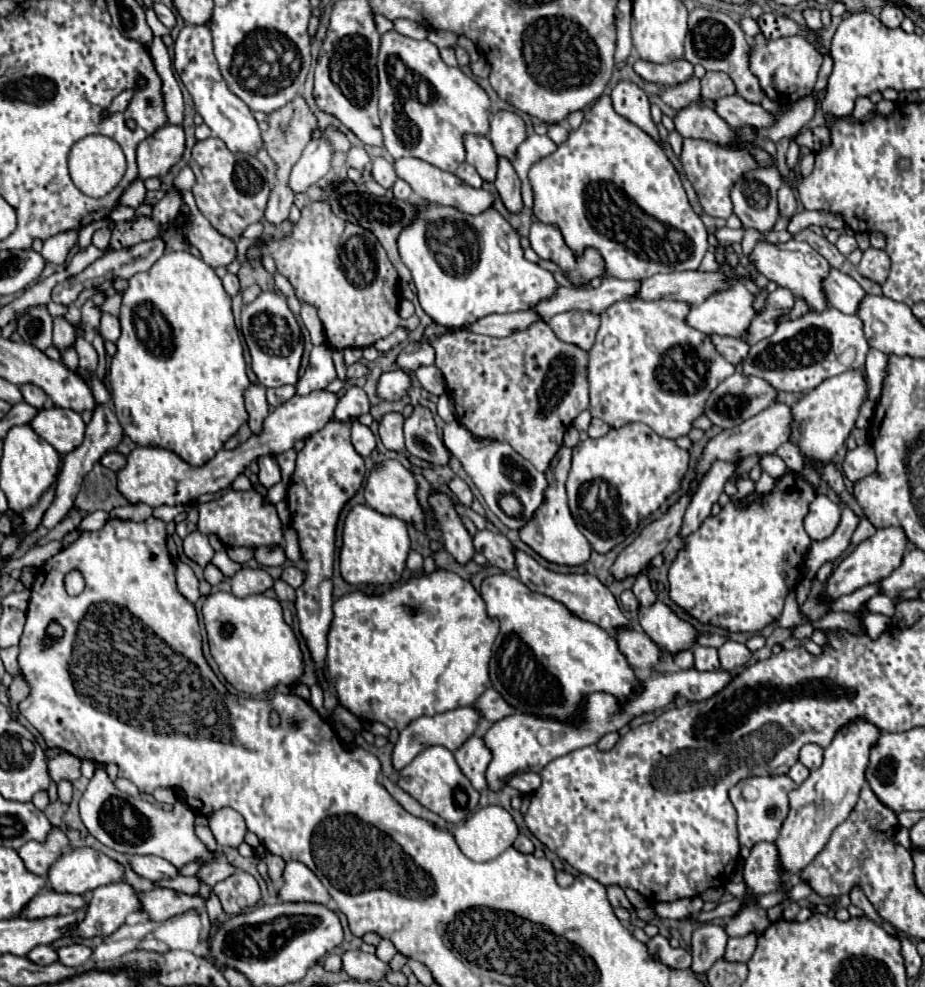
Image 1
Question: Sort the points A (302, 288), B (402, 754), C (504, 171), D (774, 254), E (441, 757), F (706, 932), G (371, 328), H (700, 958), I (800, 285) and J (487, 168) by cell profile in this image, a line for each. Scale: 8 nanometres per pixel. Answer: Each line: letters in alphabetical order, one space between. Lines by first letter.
A G
B
C
D I
E
F H
J

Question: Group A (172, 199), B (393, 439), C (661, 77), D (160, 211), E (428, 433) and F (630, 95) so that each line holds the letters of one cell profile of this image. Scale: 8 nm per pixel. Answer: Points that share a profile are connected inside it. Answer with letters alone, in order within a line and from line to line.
A D
B
C
E
F

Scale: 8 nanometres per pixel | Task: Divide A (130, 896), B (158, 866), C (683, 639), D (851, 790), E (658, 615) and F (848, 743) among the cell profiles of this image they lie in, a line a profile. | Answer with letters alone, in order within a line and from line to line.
A
B
C E
D F

